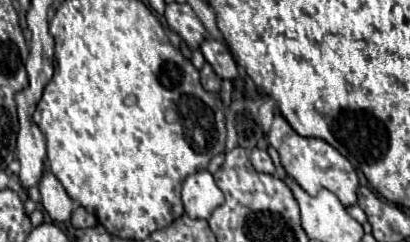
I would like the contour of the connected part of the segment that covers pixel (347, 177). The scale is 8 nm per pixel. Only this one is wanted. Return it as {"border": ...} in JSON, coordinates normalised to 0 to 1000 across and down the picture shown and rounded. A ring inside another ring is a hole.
{"border":[[[673,463],[663,529],[654,545],[654,587],[663,612],[678,620],[683,669],[698,694],[698,711],[756,802],[776,802],[780,777],[800,777],[815,793],[839,851],[868,843],[868,777],[873,777],[873,727],[849,653],[839,653],[820,612],[810,612],[795,579],[780,570],[741,570],[712,537],[712,521],[698,504],[698,488]]]}

